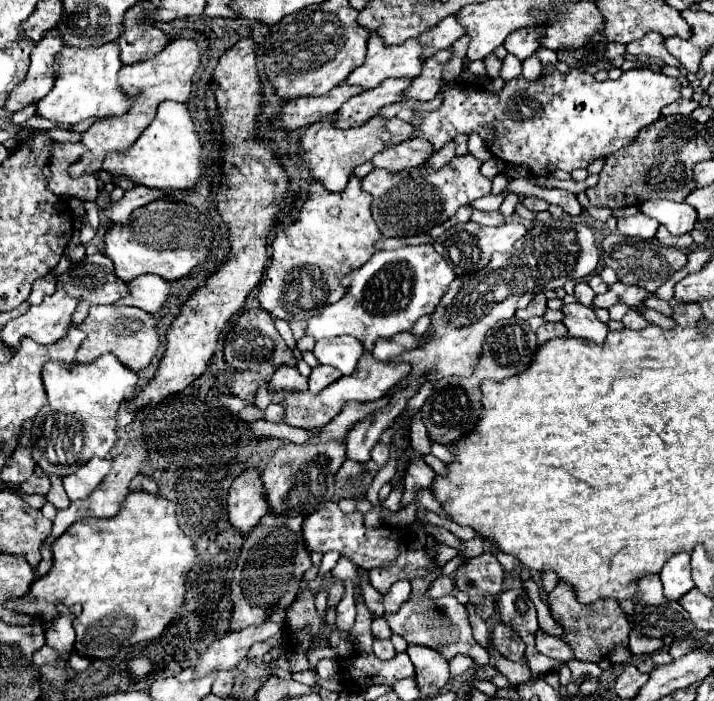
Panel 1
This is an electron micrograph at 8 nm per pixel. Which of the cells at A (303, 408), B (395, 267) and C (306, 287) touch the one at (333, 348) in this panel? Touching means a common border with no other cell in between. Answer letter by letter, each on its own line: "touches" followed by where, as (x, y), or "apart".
A: touches (355, 367)
B: touches (345, 334)
C: apart

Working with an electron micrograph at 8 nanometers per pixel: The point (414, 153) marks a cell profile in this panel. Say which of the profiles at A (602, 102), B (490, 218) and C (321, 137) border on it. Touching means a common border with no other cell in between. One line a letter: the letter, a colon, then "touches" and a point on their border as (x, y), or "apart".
A: touches (426, 139)
B: apart
C: touches (377, 153)

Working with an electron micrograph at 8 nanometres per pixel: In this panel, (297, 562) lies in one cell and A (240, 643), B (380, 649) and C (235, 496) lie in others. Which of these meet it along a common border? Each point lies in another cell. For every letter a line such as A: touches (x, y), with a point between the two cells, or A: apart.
A: touches (249, 625)
B: apart
C: touches (257, 523)

